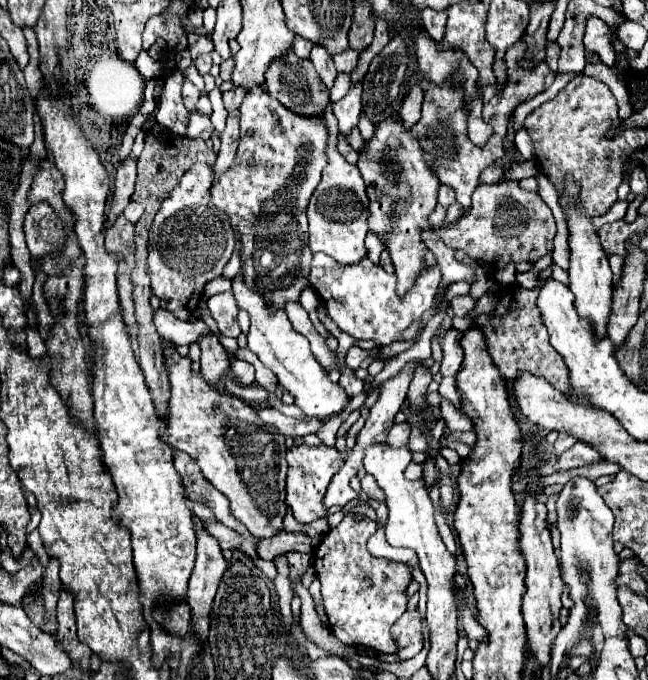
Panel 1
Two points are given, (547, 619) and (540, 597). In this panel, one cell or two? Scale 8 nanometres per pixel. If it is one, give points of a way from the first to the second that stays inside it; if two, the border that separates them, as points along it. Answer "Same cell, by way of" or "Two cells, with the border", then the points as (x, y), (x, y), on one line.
Same cell, by way of (543, 608)

